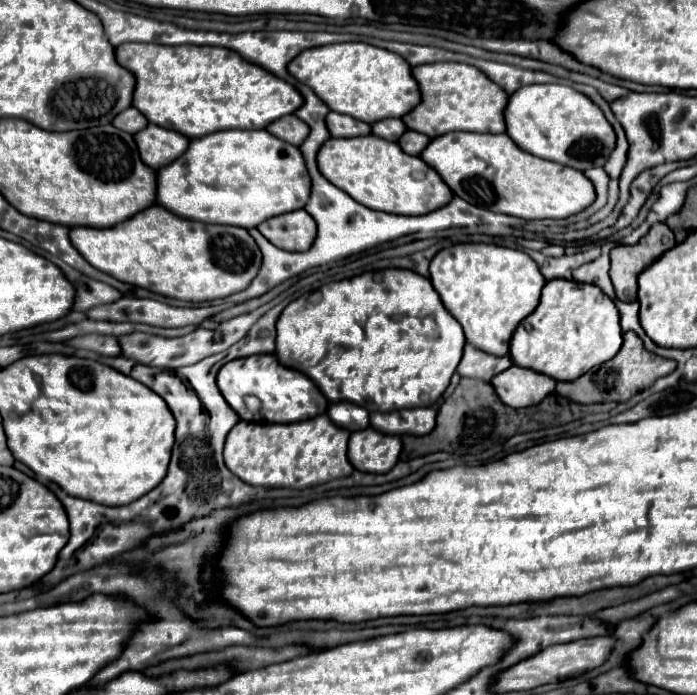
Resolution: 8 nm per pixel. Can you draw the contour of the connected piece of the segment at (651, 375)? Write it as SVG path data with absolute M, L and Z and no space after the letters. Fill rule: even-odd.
M627 331L623 335L623 347L621 351L609 359L607 363L589 369L585 375L581 375L575 381L569 383L557 383L557 393L565 399L571 399L575 403L607 403L607 401L617 401L617 403L625 403L629 401L633 395L645 391L649 385L653 385L659 377L665 377L669 373L673 373L677 367L675 361L671 359L663 359L655 353L649 353L643 347L643 341L637 337L637 333Z

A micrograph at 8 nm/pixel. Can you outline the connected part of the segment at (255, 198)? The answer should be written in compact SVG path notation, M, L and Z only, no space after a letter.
M229 129L193 139L181 161L173 161L169 169L159 169L157 173L161 173L161 185L157 185L157 203L167 205L169 211L183 215L185 219L195 219L201 223L241 225L245 229L251 229L269 217L305 207L311 195L311 181L307 177L307 165L301 149L277 139L265 129Z

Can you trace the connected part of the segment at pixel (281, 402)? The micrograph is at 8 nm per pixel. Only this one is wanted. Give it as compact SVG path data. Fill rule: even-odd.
M251 355L245 359L233 359L225 363L217 373L217 385L225 401L245 421L257 421L257 415L249 413L247 407L243 405L245 395L259 397L261 401L259 417L265 423L297 423L323 415L325 409L329 407L329 401L309 377L305 377L301 371L281 365L275 355Z

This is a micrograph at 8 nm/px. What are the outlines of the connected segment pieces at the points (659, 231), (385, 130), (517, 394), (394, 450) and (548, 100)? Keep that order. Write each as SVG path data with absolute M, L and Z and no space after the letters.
M657 223L651 227L651 231L637 243L637 245L619 245L611 251L611 281L615 285L615 293L621 301L637 301L637 277L653 263L657 261L665 251L675 247L675 237L671 229L665 223Z
M401 119L377 121L377 123L371 125L371 129L373 129L373 135L383 137L383 139L387 139L387 141L397 141L397 139L407 131L407 127L405 127L405 123L403 123Z
M511 365L491 379L499 399L509 407L531 407L555 391L555 379L525 367Z
M373 427L351 433L349 461L363 473L387 473L399 459L401 437L377 433Z
M531 85L525 89L519 89L511 95L507 105L507 135L531 155L537 155L541 159L551 159L557 163L563 163L567 167L587 171L591 167L603 167L615 149L615 131L611 123L605 119L603 111L583 93L567 87L567 85Z

